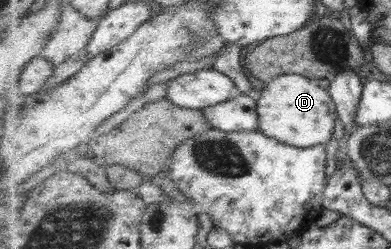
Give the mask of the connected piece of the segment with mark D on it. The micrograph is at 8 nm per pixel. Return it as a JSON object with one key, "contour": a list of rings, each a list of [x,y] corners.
{"contour":[[[279,75],[262,88],[261,96],[257,98],[258,130],[263,134],[283,141],[285,144],[299,148],[312,147],[331,140],[335,130],[337,105],[328,90],[317,85],[316,80],[301,75]]]}

